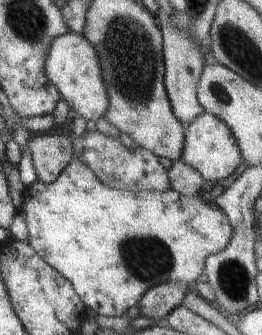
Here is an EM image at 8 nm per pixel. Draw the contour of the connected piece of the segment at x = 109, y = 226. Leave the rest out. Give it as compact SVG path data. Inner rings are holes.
M75 154L73 155L72 162L66 166L66 169L58 176L58 179L54 180L54 183L47 184L37 181L31 186L25 186L19 213L23 215L26 221L26 227L28 227L28 244L36 251L36 255L40 259L44 259L52 269L55 269L58 273L62 273L72 283L74 291L76 291L78 297L84 302L84 305L88 309L93 309L97 316L124 316L126 311L139 305L139 301L146 291L152 289L152 287L156 287L156 285L164 285L164 283L186 283L186 285L189 285L189 283L194 283L193 281L203 279L206 258L209 255L224 251L232 239L232 227L230 227L226 213L222 209L216 209L211 204L210 199L200 195L188 197L171 189L164 191L164 193L152 191L134 193L133 191L126 191L126 189L109 188L106 187L106 184L98 181L94 172L82 159L78 159Z

